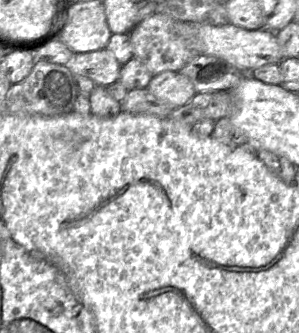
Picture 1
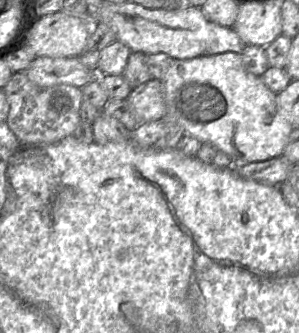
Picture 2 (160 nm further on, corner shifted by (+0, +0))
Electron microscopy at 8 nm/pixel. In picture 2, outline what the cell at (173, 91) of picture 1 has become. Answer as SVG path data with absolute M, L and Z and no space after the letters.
M152 78L134 88L127 100L142 122L158 120L166 114L164 87L160 79Z

